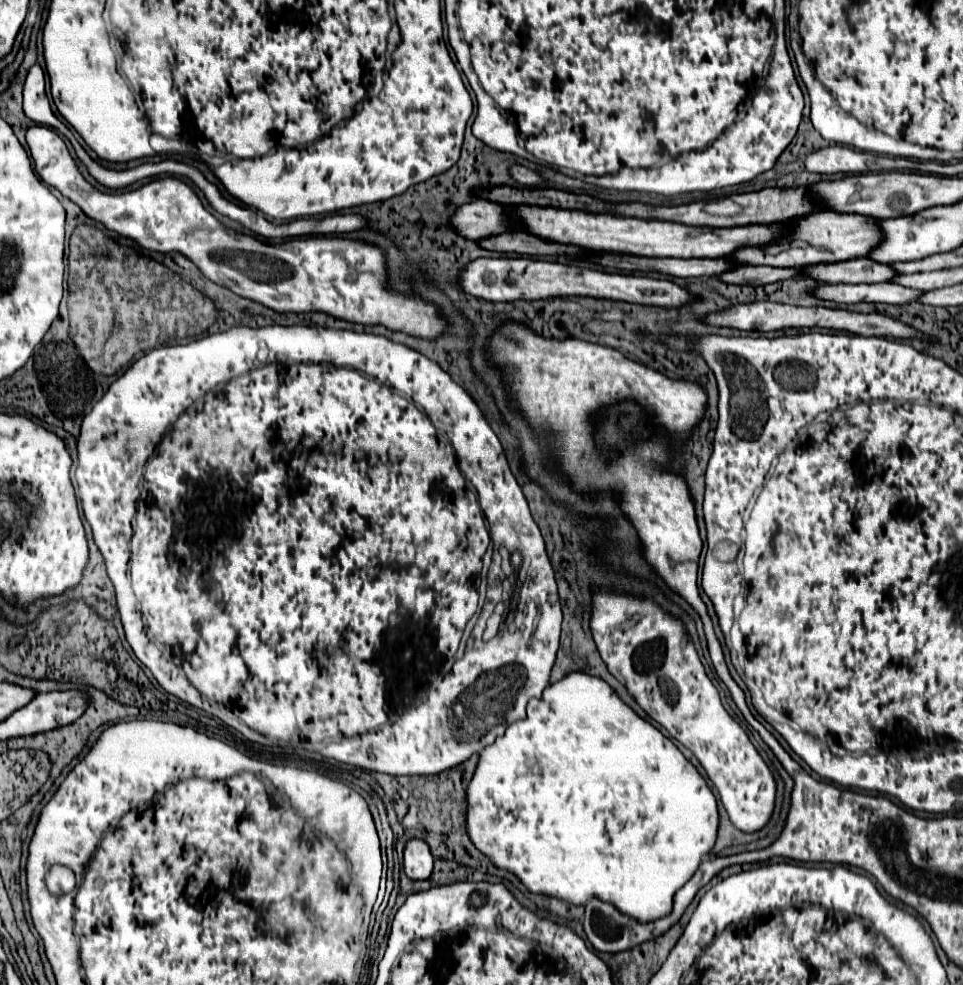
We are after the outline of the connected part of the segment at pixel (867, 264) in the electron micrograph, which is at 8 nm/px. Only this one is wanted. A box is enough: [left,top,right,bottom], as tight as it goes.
[805,258,897,284]

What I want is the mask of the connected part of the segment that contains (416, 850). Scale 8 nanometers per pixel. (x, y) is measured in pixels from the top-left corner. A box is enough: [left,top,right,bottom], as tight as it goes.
[403,840,433,880]

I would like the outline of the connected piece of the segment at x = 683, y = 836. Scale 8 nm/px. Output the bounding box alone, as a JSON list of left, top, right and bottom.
[465,672,719,924]

